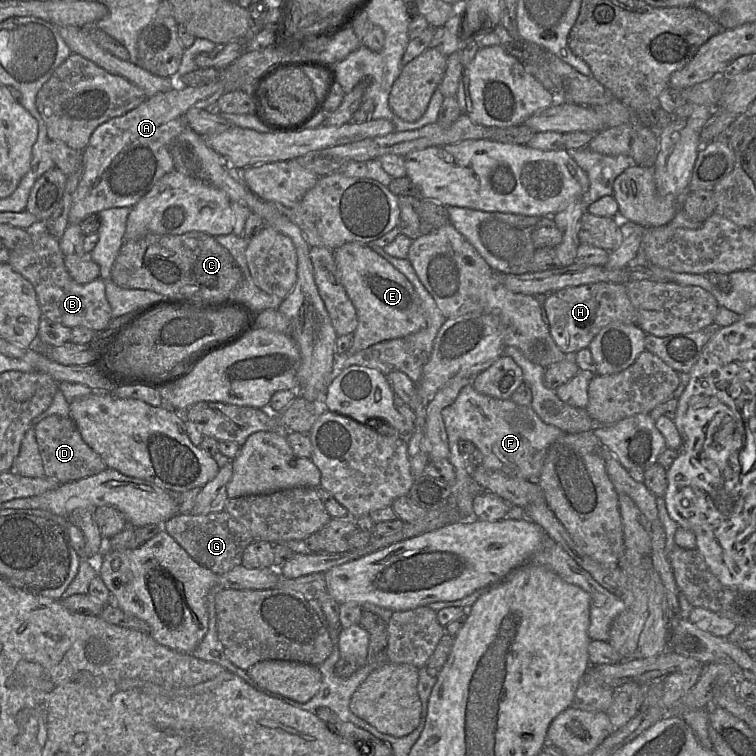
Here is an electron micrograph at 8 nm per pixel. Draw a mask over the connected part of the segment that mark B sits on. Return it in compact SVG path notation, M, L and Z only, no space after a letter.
M48 231L33 234L30 246L9 251L8 263L14 271L28 280L33 286L40 307L41 318L46 318L71 329L85 327L95 332L103 331L112 321L111 306L105 295L105 280L98 277L85 284L75 282L66 269L65 256L60 249L59 240Z

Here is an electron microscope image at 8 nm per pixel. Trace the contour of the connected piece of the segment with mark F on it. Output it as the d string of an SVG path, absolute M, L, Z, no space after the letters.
M470 383L460 390L453 403L445 407L441 414L448 437L448 461L456 475L451 484L455 503L461 492L470 491L474 498L485 490L470 475L467 455L459 451L460 441L470 441L481 451L484 467L538 483L549 447L564 434L559 428L543 422L531 406L517 405L510 398L502 400L481 394Z

